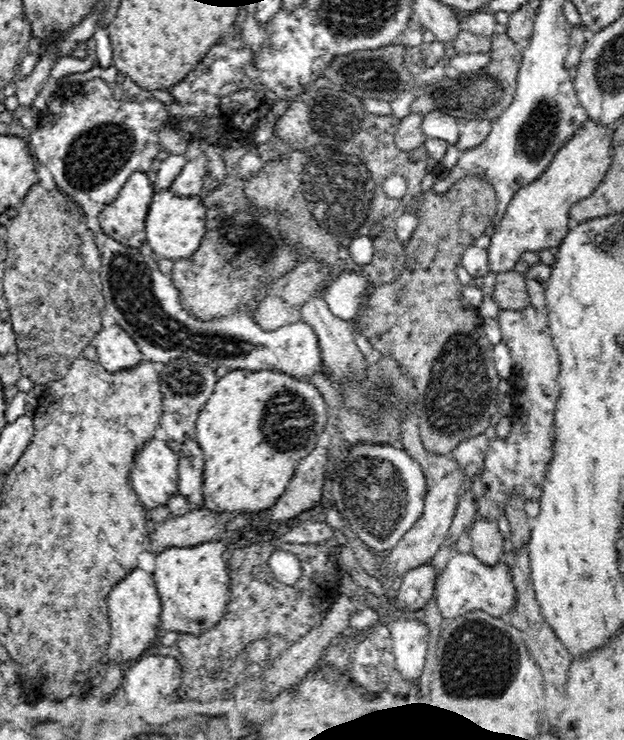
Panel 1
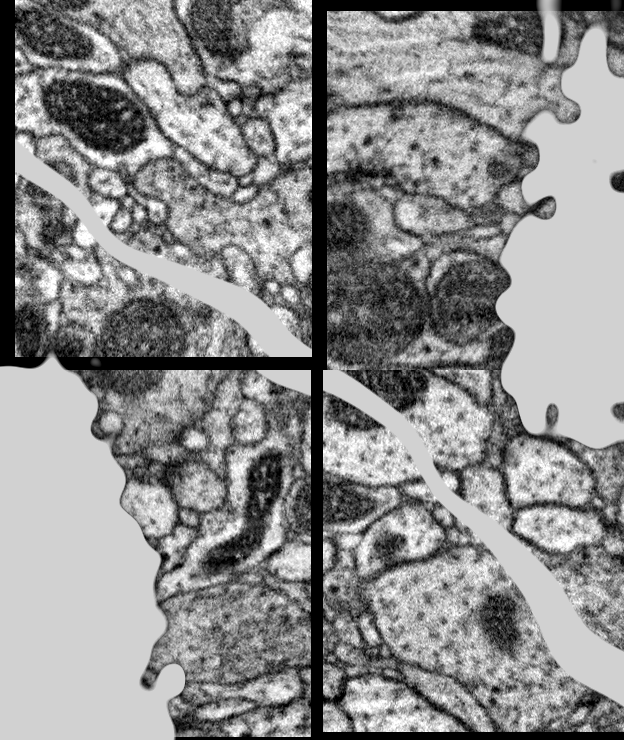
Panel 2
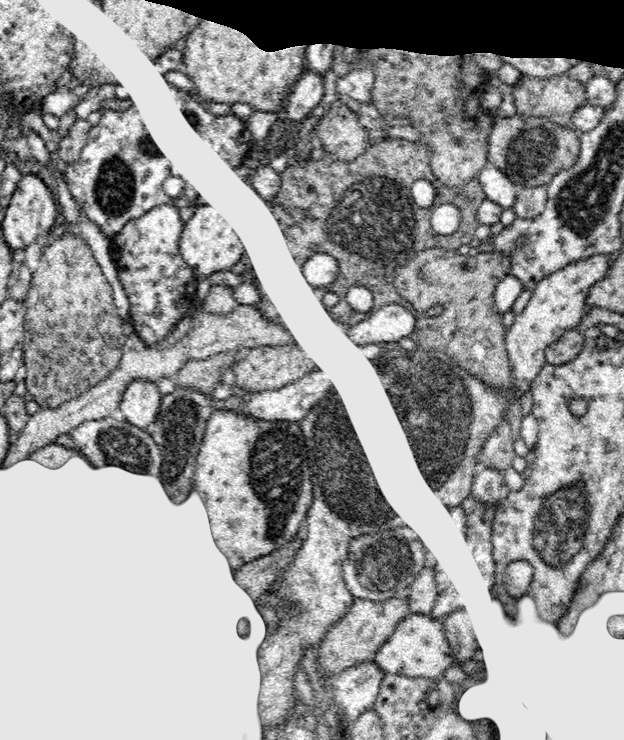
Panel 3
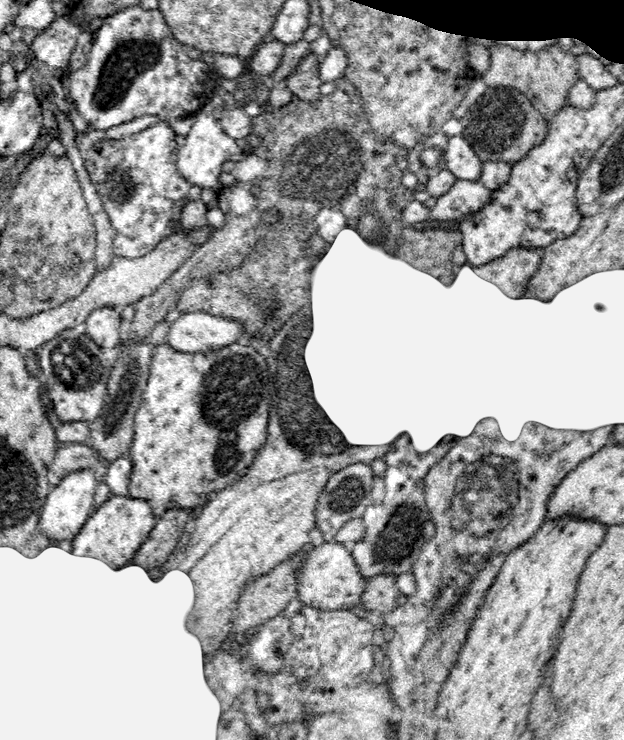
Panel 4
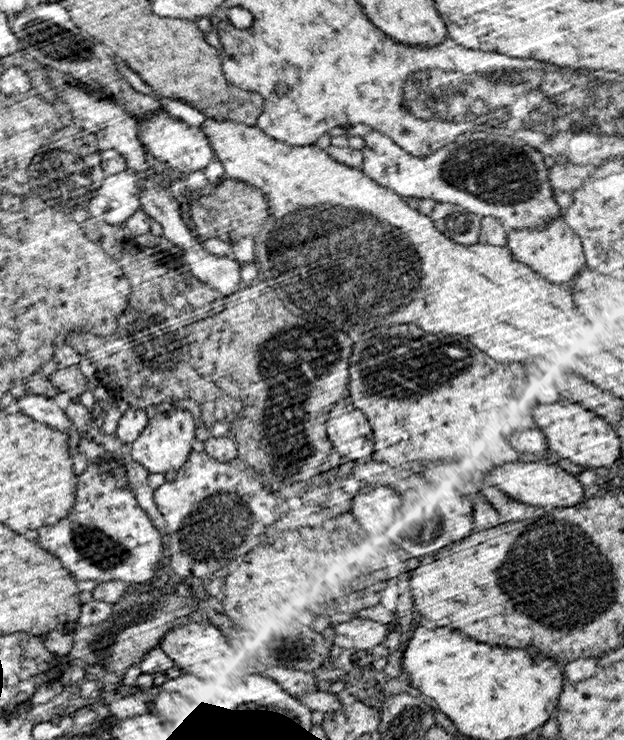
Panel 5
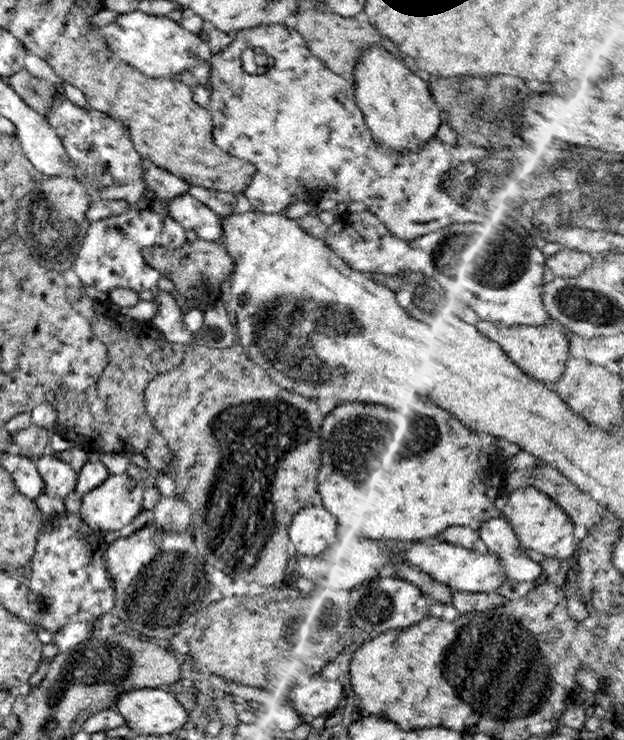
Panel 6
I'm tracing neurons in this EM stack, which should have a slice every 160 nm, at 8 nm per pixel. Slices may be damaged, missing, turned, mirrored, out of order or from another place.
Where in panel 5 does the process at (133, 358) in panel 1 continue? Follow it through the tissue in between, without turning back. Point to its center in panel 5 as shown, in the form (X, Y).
(372, 505)

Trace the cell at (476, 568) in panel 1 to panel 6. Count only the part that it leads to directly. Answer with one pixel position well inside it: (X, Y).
(542, 352)

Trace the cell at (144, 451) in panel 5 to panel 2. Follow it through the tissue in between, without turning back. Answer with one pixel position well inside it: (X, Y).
(147, 508)

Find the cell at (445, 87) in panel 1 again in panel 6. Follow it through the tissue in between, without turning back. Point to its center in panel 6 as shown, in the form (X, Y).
(51, 220)

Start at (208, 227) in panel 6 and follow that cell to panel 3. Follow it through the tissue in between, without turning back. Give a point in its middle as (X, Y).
(580, 218)

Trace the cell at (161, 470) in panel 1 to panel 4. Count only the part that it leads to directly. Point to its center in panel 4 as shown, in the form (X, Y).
(77, 372)

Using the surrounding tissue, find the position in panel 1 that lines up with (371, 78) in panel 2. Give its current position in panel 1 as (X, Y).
(600, 397)

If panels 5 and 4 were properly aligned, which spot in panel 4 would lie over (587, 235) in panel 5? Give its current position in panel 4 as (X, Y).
(308, 615)

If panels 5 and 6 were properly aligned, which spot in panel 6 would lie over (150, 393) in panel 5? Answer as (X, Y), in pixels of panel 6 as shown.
(112, 455)

